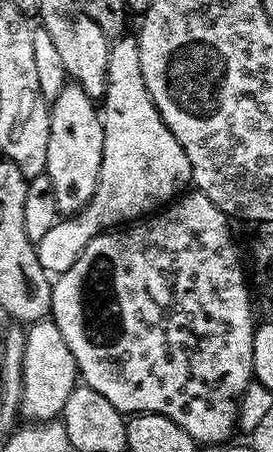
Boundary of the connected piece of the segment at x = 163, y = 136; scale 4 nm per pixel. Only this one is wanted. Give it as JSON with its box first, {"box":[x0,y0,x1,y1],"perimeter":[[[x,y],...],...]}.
{"box":[35,36,192,276],"perimeter":[[[124,36],[114,39],[114,41],[110,43],[110,47],[109,64],[107,65],[107,87],[105,88],[105,92],[101,99],[101,117],[103,119],[103,131],[105,132],[105,144],[103,145],[101,172],[99,173],[99,179],[97,180],[97,188],[93,192],[89,204],[85,204],[83,210],[80,210],[78,214],[60,217],[59,222],[53,224],[53,228],[49,228],[49,232],[45,232],[45,236],[41,236],[41,240],[35,243],[37,260],[41,260],[41,268],[45,268],[45,272],[49,276],[58,276],[65,272],[69,272],[69,268],[73,268],[73,264],[77,264],[81,252],[85,252],[87,242],[96,238],[98,234],[104,234],[107,230],[113,230],[124,224],[130,224],[136,220],[142,219],[144,216],[150,215],[152,212],[158,211],[160,208],[168,205],[172,200],[180,197],[180,195],[192,185],[189,156],[185,156],[185,148],[181,148],[181,144],[177,144],[177,136],[173,136],[173,132],[169,132],[165,120],[161,120],[161,112],[157,105],[156,95],[153,93],[152,87],[151,90],[147,87],[147,78],[143,75],[143,58],[139,55],[138,44],[135,43],[130,36]]]}

